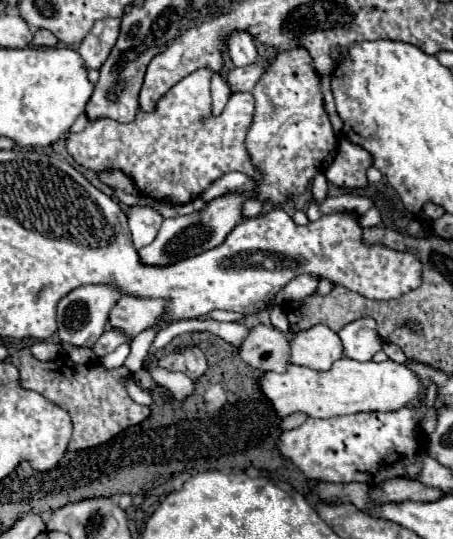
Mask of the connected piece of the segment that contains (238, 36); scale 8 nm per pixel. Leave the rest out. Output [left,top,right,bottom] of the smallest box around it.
[227,30,257,66]

